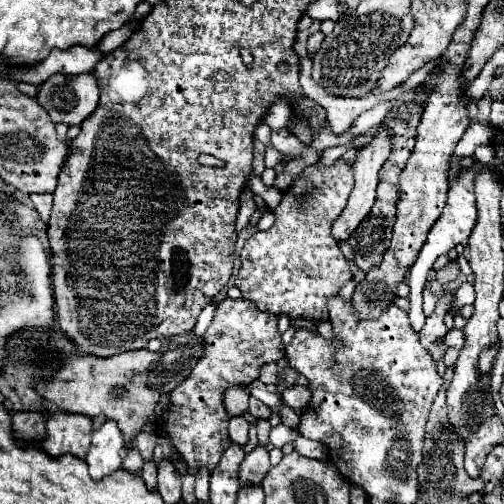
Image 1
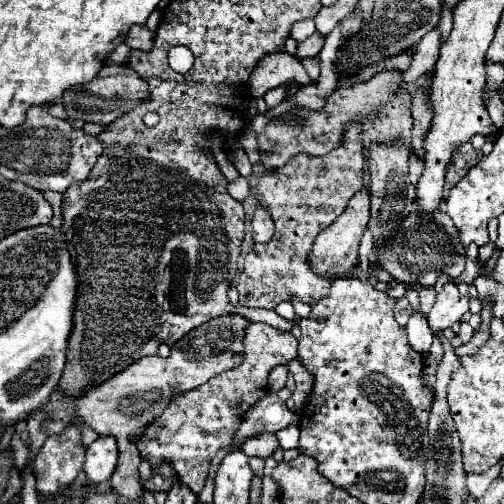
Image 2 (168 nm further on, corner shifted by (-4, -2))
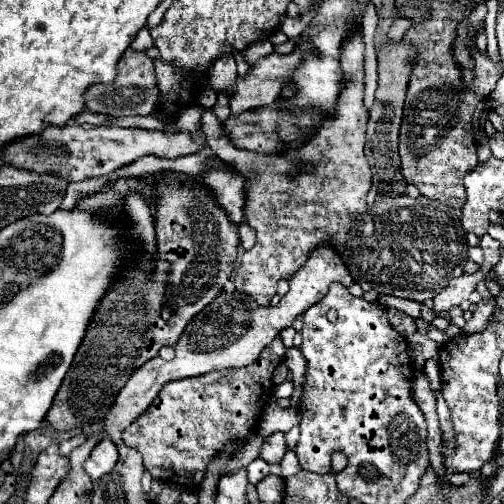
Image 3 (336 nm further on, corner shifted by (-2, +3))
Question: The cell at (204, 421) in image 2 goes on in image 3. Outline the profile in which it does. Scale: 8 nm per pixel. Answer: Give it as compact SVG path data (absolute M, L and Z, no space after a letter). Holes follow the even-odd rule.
M276 336L272 344L262 350L258 362L244 370L246 376L240 380L230 372L212 372L168 382L144 414L122 432L124 444L142 454L144 466L154 480L198 488L212 458L224 452L228 442L248 440L256 430L262 410L274 394L272 372L284 354L286 346L282 338Z

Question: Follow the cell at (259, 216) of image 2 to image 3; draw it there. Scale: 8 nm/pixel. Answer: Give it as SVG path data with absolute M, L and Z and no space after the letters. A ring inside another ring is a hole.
M244 222L238 228L238 236L240 236L240 244L244 246L244 250L250 250L256 244L256 232Z

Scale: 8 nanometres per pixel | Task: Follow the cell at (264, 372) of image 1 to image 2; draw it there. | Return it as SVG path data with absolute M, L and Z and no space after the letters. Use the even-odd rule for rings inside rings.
M278 365L270 371L270 377L268 377L268 389L270 393L276 393L278 389L282 389L286 385L286 379L288 379L288 367L286 365Z

